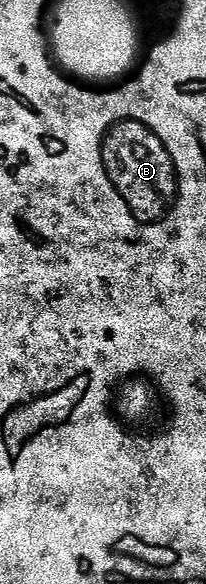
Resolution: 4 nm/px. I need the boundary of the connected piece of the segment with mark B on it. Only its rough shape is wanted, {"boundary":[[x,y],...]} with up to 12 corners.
{"boundary":[[109,122],[99,161],[144,228],[182,201],[180,174],[153,125]]}

